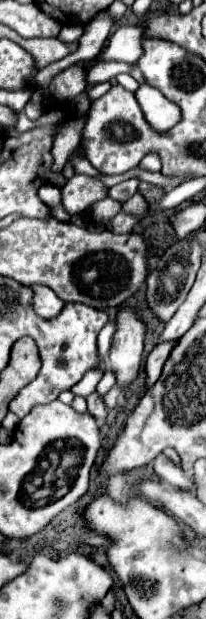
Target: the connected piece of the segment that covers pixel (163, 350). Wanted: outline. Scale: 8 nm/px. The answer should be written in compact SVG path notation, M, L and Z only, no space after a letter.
M163 342L163 344L157 344L157 346L153 348L153 352L149 354L147 364L145 364L147 384L149 384L149 386L151 386L151 384L155 384L155 382L157 382L157 378L161 376L161 368L163 368L165 360L169 358L169 354L171 354L171 350L173 350L175 346L177 346L175 342Z

